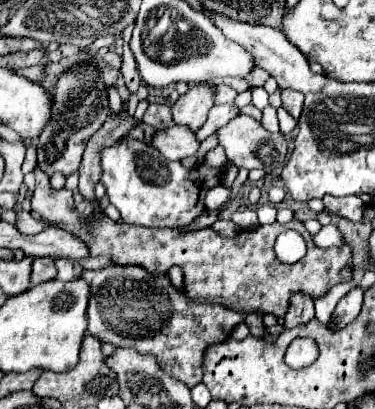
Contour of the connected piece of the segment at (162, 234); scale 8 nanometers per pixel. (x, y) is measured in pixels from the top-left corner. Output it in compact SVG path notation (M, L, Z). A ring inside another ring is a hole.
M36 168L34 172L36 172L36 190L32 196L32 210L36 210L44 222L58 226L62 230L68 230L72 236L80 238L88 246L88 252L92 258L108 256L112 260L112 264L140 266L144 270L150 270L150 274L168 274L168 270L172 266L180 266L182 274L184 274L184 290L192 302L210 302L210 304L220 304L220 306L236 310L236 312L274 314L276 318L284 318L284 314L288 312L288 306L290 306L290 298L294 294L304 294L304 296L310 296L312 300L316 300L316 298L328 294L332 286L342 282L342 276L340 276L342 268L346 268L346 266L352 268L352 248L348 244L344 244L340 248L318 248L318 246L314 246L310 232L296 218L288 224L274 222L274 224L266 224L266 226L256 226L252 230L240 230L234 238L222 238L212 228L180 232L180 230L168 230L168 228L154 228L152 230L152 228L144 228L144 226L116 224L106 214L100 214L96 220L90 220L90 218L80 218L80 214L76 212L72 190L54 192L48 186L48 176L40 168ZM284 230L296 230L298 234L302 234L302 238L308 244L306 256L296 264L282 264L276 258L274 242L276 242L278 234Z

